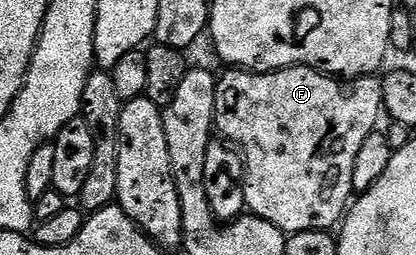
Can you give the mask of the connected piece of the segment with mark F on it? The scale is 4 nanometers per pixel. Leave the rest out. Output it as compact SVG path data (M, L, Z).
M292 65L290 69L275 69L271 73L255 73L247 69L239 69L236 67L229 67L224 70L225 74L220 74L217 77L217 90L215 91L215 129L218 134L226 142L232 143L238 150L243 151L245 159L245 204L248 212L254 217L262 217L267 219L267 223L271 223L275 227L279 227L282 233L292 235L294 233L302 233L303 231L311 231L316 229L318 231L329 231L334 228L344 218L350 204L351 198L354 196L353 192L353 176L355 175L355 158L359 156L359 147L363 147L363 139L367 139L367 135L371 135L378 128L377 120L383 117L383 106L381 100L383 99L383 91L381 90L381 81L376 76L370 75L368 77L354 77L352 79L338 79L329 76L327 73L320 73L317 69L309 69L305 65Z

